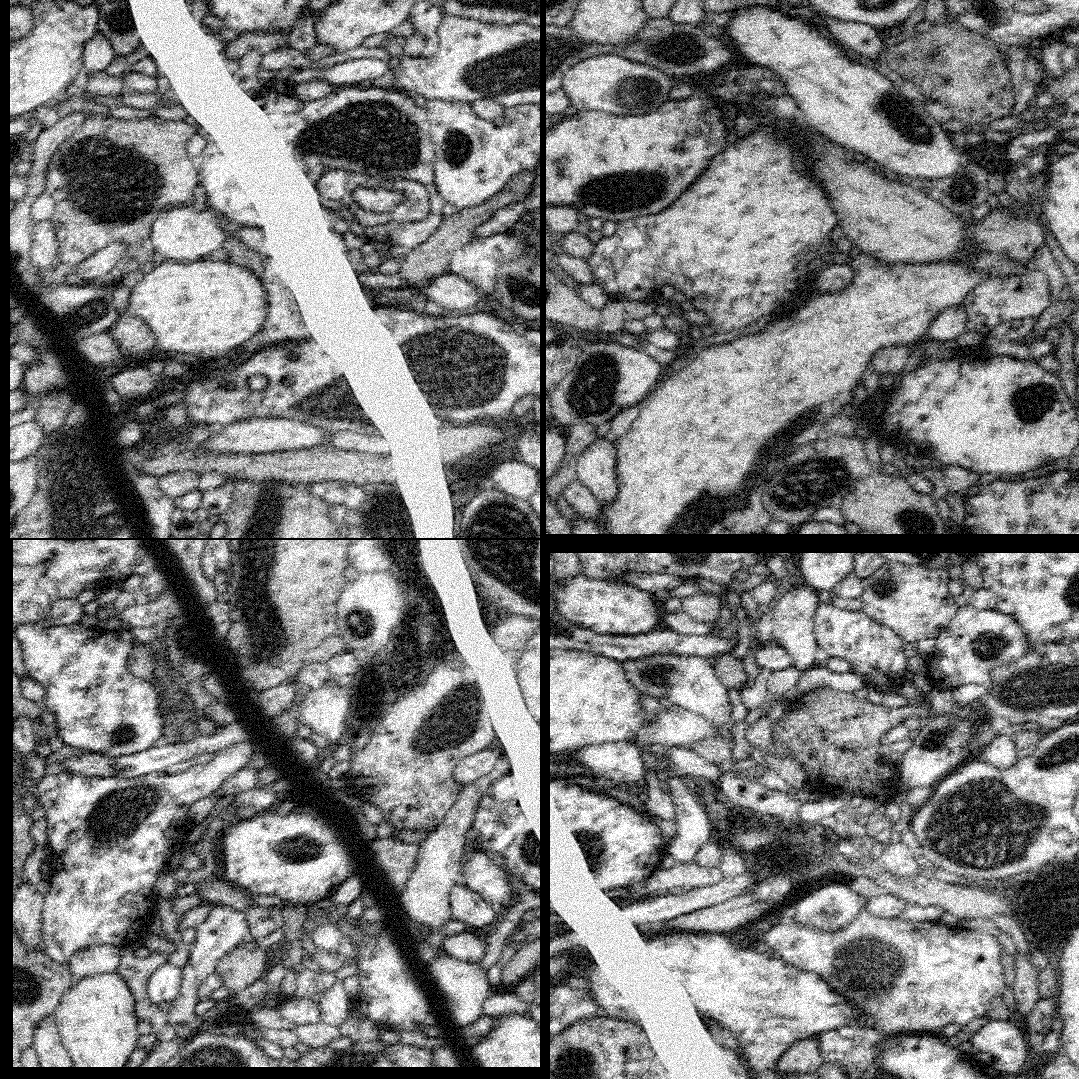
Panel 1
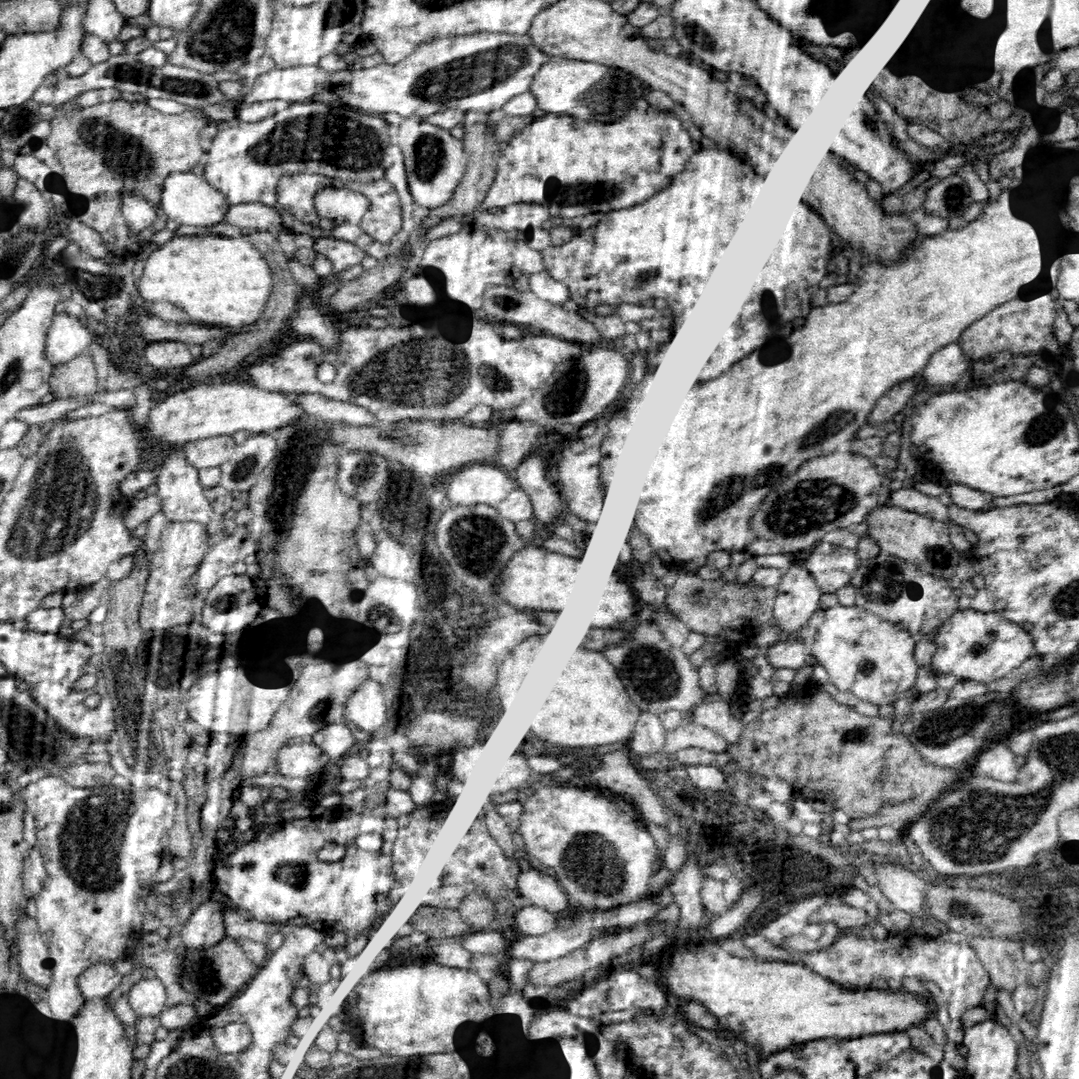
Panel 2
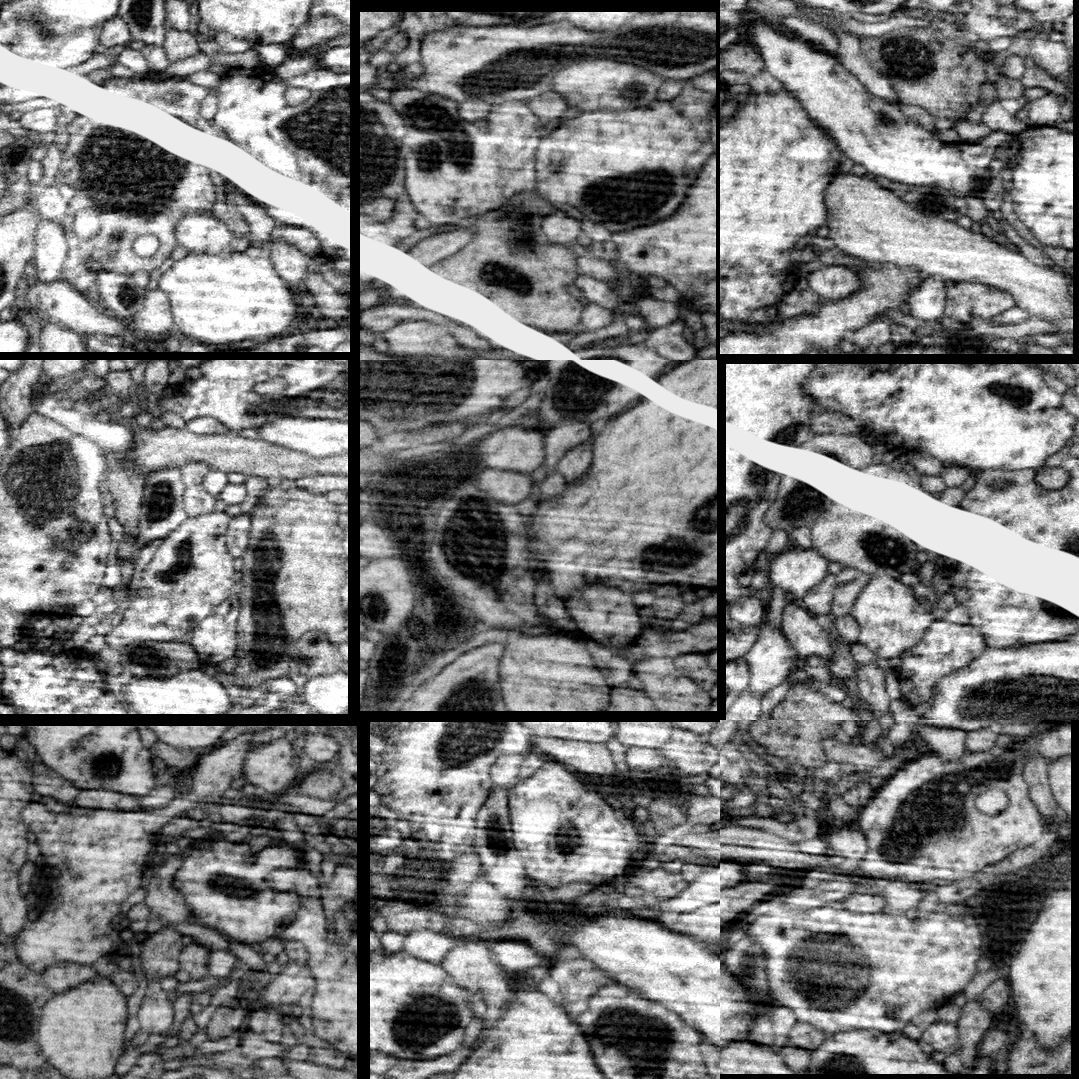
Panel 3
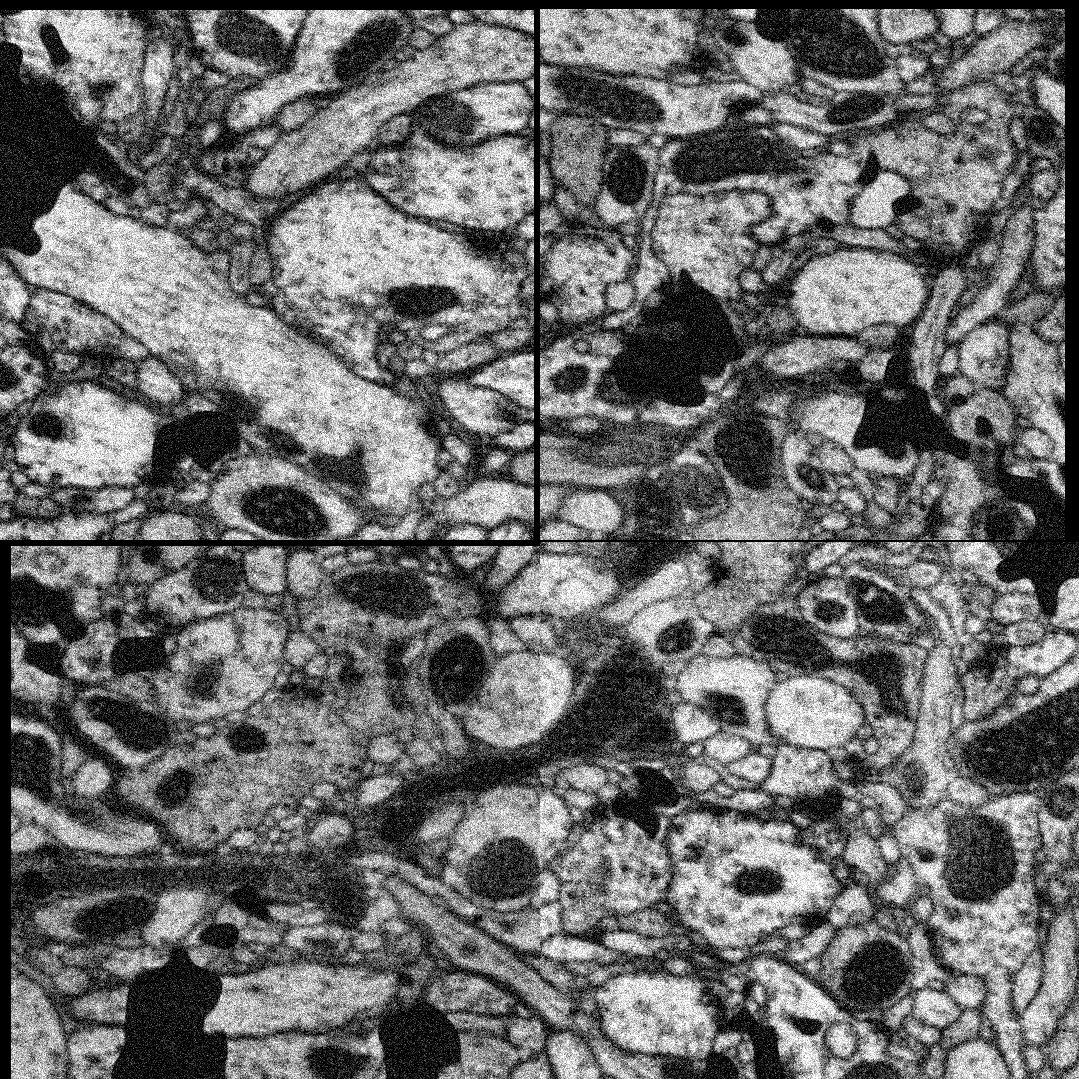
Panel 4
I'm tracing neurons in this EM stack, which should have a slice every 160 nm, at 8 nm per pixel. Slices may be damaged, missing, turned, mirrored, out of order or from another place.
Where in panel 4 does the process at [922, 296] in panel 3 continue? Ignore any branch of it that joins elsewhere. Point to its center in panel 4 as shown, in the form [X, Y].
[155, 382]

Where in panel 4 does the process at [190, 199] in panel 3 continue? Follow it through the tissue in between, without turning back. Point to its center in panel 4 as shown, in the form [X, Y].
[954, 180]

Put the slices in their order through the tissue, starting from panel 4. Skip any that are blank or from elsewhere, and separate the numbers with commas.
4, 2, 1, 3

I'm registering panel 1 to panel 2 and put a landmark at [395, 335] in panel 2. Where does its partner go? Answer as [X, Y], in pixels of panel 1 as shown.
[430, 330]

